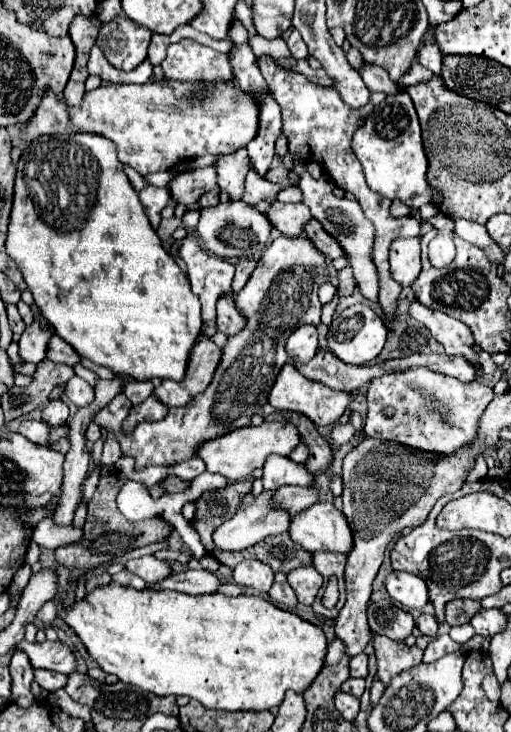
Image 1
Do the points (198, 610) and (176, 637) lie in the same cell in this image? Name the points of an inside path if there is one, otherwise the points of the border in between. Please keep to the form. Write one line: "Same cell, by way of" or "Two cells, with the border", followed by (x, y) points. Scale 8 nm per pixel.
Same cell, by way of (190, 625)

